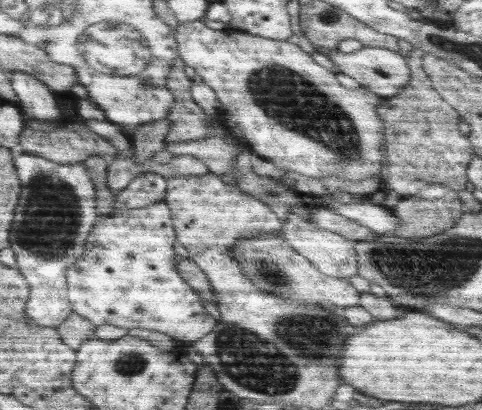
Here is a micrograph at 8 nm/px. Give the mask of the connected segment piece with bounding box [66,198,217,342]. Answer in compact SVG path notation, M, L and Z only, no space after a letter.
M165 198L145 207L102 216L91 231L92 240L87 240L86 251L72 265L72 272L68 272L66 294L72 296L74 314L90 320L94 327L108 324L126 329L148 329L184 342L196 342L215 328L217 321L204 309L198 292L176 271L173 247L176 231Z

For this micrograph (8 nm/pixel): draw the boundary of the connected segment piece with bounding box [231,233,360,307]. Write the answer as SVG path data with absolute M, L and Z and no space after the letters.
M268 233L254 238L250 237L250 240L239 240L235 242L235 247L231 250L246 279L266 293L272 293L273 296L279 296L279 298L304 302L304 304L332 302L338 307L359 305L360 294L347 280L322 274L307 258L295 252L285 239L278 235Z

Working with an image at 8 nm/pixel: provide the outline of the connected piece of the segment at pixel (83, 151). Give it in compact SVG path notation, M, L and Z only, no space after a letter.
M72 121L72 125L64 127L63 131L58 129L50 132L38 131L27 126L19 136L19 144L24 153L47 157L48 160L57 163L83 163L92 155L101 156L104 160L110 162L116 158L119 151L107 139L90 131L88 127L74 127L74 121Z

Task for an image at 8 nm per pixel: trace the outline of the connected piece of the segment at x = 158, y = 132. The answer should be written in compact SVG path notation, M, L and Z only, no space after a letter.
M167 117L136 127L133 139L130 140L134 149L132 159L136 162L144 162L153 158L156 152L162 151L165 148L165 136L170 127L171 122Z

